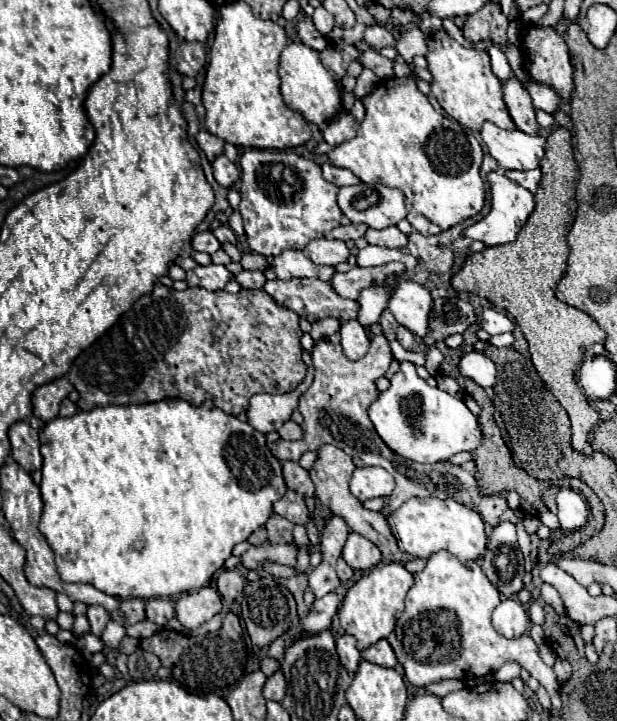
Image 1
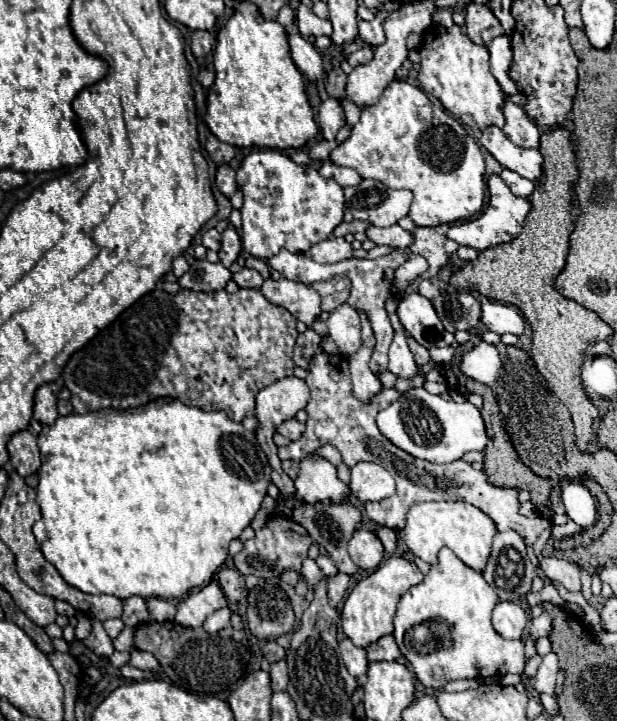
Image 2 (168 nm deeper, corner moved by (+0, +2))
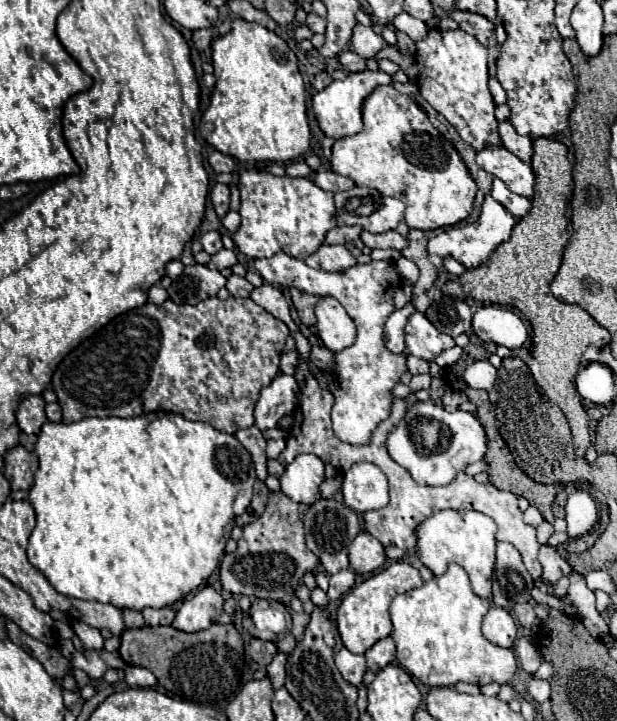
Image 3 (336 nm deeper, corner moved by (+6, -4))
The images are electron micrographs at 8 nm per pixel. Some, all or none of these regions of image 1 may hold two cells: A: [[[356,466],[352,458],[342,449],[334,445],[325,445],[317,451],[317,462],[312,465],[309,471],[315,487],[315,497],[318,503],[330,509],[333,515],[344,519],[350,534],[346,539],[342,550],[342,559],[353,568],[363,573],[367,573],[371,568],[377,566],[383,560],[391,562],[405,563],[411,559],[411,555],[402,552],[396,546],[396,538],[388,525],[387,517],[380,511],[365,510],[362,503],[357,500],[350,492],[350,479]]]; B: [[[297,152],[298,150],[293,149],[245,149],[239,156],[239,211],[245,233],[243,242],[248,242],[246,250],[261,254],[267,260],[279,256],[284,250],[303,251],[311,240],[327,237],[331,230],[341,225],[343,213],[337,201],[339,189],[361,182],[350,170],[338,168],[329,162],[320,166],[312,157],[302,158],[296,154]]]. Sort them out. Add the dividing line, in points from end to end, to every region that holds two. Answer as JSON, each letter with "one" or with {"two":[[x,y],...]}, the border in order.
{"A":{"two":[[351,531],[360,533],[369,539],[379,549],[384,559]]},"B":{"two":[[321,166],[322,176],[339,188]]}}

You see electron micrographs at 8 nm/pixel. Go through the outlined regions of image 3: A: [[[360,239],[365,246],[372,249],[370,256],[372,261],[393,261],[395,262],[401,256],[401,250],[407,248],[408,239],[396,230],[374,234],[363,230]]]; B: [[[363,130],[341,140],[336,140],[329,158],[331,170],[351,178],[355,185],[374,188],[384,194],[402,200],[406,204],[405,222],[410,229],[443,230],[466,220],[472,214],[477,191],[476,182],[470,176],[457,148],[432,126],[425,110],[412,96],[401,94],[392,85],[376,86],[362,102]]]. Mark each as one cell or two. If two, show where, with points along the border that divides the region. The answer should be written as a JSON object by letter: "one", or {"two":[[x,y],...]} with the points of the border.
{"A":{"two":[[372,249],[393,248],[400,251]]},"B":"one"}

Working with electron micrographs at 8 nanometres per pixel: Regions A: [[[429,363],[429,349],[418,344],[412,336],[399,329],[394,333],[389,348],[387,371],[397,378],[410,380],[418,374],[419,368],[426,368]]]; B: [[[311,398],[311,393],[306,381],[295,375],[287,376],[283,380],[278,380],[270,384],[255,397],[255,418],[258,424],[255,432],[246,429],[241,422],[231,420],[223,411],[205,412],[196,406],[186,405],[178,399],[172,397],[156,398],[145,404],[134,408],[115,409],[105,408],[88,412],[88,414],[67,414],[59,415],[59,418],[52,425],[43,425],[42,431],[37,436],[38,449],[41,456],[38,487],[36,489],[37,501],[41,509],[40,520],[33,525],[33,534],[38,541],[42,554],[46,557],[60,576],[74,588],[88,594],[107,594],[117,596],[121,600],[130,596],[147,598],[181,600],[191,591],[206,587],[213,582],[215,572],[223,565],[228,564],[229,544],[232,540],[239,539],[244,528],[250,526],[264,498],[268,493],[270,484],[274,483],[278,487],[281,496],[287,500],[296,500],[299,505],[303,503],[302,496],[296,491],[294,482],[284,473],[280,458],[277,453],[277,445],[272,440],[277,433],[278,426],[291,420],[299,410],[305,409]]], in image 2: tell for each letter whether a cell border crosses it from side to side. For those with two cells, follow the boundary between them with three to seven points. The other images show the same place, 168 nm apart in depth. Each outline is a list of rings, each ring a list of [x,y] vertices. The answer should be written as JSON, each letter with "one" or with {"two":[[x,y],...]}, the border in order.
{"A":{"two":[[407,335],[407,345],[415,363],[419,367]]},"B":{"two":[[255,432],[255,438],[271,467],[272,482]]}}

